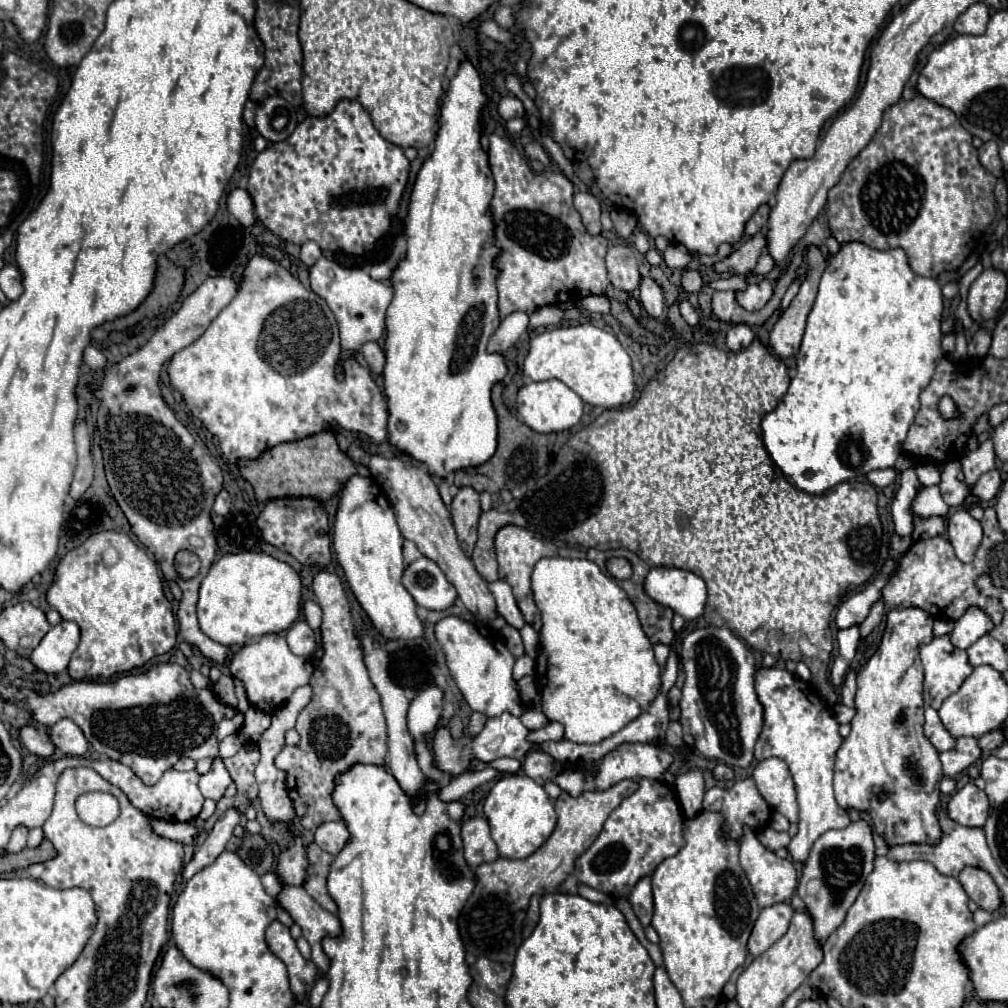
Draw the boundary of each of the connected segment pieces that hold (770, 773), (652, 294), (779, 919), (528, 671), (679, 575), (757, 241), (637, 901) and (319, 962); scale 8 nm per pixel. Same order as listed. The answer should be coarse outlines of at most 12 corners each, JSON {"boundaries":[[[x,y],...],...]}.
{"boundaries":[[[766,758],[752,774],[768,806],[798,822],[796,788],[784,760]],[[642,276],[638,300],[650,316],[662,316],[662,288]],[[788,902],[762,912],[748,940],[760,956],[786,934],[794,910]],[[520,656],[514,666],[514,678],[532,676],[534,660]],[[658,566],[644,588],[686,620],[704,612],[706,586],[694,572]],[[760,230],[726,260],[716,272],[748,274],[754,270],[766,236]],[[650,876],[636,882],[628,896],[642,926],[652,920]],[[282,886],[276,902],[302,928],[312,962],[328,970],[324,936],[340,934],[340,920],[302,886]]]}

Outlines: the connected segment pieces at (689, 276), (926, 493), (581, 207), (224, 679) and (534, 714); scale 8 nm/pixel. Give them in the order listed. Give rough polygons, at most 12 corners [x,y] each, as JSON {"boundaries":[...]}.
{"boundaries":[[[688,270],[682,276],[686,292],[700,292],[704,280],[698,270]],[[924,486],[912,500],[910,512],[928,520],[946,518],[950,508],[938,486]],[[576,192],[574,206],[590,234],[600,234],[600,204],[590,192]],[[220,676],[212,692],[236,708],[232,676]],[[528,710],[522,724],[528,730],[538,730],[550,724],[540,710]]]}

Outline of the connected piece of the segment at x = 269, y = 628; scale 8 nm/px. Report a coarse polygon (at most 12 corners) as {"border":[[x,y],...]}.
{"border":[[264,552],[226,554],[198,622],[230,646],[284,632],[300,576]]}

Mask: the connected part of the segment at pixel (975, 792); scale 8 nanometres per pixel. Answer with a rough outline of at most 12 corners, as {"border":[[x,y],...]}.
{"border":[[976,784],[956,790],[948,816],[982,828],[988,798]]}

